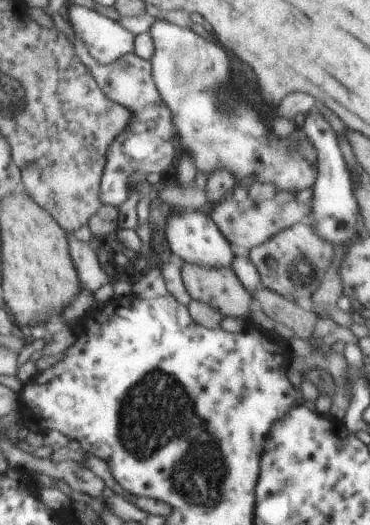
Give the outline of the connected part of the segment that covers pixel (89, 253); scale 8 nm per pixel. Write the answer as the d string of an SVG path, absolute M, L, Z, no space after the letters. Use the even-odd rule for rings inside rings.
M70 236L69 245L76 269L79 270L82 290L98 291L100 287L110 283L108 275L104 273L102 265L98 263L98 255L94 253L94 249L90 247L88 242L79 241L77 238Z

